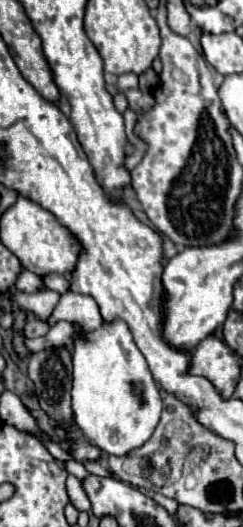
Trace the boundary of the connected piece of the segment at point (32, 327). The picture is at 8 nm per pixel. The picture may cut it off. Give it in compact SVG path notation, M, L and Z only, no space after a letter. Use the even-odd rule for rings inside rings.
M31 314L31 320L27 320L25 336L27 336L27 338L39 338L39 336L45 336L47 332L49 332L47 322L41 322L41 320L37 320L37 318Z

